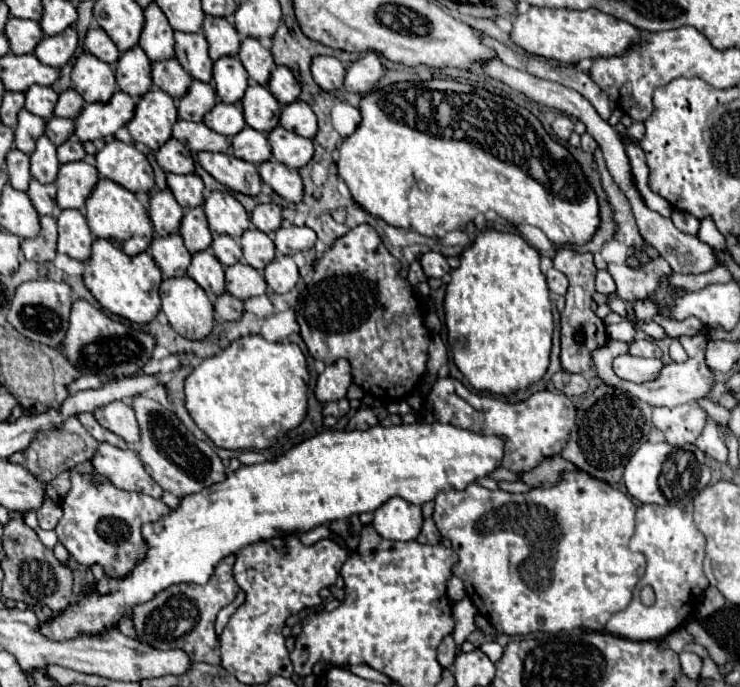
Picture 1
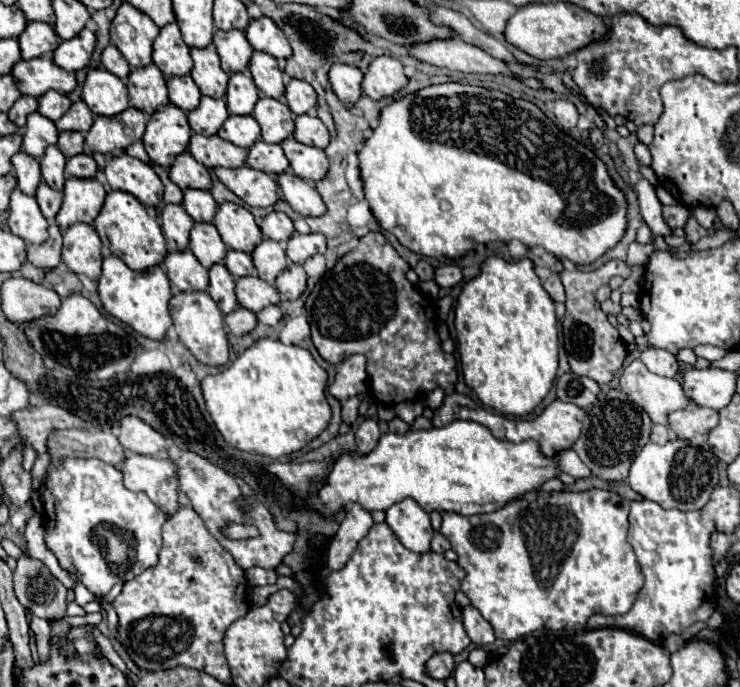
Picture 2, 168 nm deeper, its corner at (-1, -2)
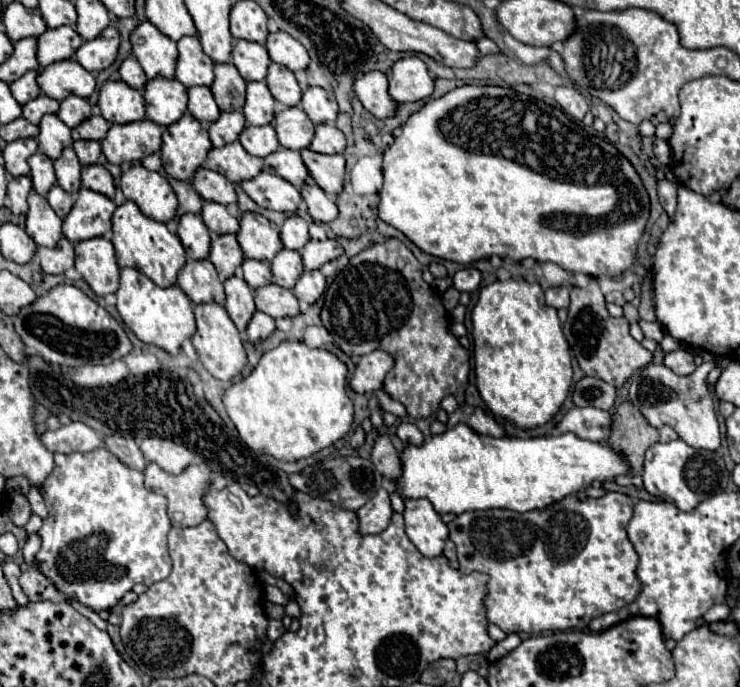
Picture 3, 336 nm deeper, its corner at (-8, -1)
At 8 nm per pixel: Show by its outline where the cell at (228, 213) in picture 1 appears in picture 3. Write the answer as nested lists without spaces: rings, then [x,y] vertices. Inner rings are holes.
[[[245,212],[239,218],[237,242],[241,244],[245,258],[253,260],[273,260],[273,256],[283,248],[279,228],[255,212]]]

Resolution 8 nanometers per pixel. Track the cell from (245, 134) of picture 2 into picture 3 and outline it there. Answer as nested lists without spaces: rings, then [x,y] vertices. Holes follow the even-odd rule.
[[[271,124],[265,126],[247,126],[241,134],[239,134],[239,142],[243,144],[243,148],[259,158],[265,158],[267,154],[275,152],[279,148],[277,142],[277,134],[275,128]]]

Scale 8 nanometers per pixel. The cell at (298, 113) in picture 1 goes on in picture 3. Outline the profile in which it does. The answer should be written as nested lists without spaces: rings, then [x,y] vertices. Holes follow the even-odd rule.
[[[317,124],[309,148],[321,154],[341,154],[345,148],[345,136],[335,124]]]

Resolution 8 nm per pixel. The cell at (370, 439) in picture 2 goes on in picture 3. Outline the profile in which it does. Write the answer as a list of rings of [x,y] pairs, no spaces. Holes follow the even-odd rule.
[[[387,434],[377,436],[377,440],[373,444],[373,450],[371,450],[371,462],[389,480],[395,480],[401,474],[399,452],[393,448]]]

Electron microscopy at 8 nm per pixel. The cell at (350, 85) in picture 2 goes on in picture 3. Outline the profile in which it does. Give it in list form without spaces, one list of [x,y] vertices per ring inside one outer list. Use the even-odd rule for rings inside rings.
[[[367,72],[353,82],[355,96],[377,118],[393,116],[395,100],[387,94],[387,76],[383,72]]]

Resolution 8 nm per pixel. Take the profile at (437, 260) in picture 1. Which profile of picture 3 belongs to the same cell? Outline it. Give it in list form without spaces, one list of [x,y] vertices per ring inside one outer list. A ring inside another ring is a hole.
[[[473,266],[457,270],[455,276],[453,276],[453,288],[457,288],[459,292],[473,292],[473,290],[477,290],[479,282],[481,282],[481,272],[477,268],[473,268]]]

